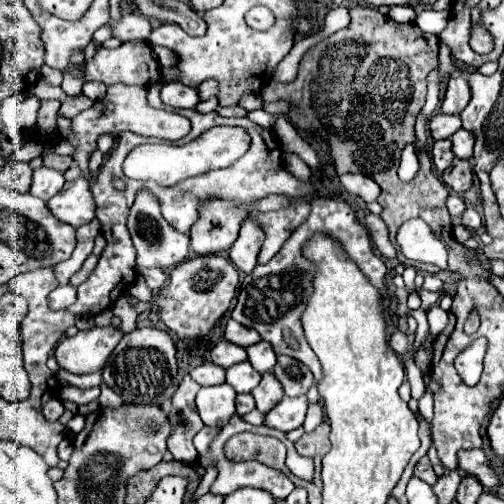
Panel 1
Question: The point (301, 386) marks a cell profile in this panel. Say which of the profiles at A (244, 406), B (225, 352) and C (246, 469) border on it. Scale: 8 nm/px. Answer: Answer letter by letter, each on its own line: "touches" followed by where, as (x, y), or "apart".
A: apart
B: apart
C: apart

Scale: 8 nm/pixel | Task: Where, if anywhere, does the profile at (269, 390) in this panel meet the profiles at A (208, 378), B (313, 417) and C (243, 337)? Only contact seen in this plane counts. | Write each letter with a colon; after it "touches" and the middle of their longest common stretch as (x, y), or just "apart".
A: apart
B: apart
C: apart

